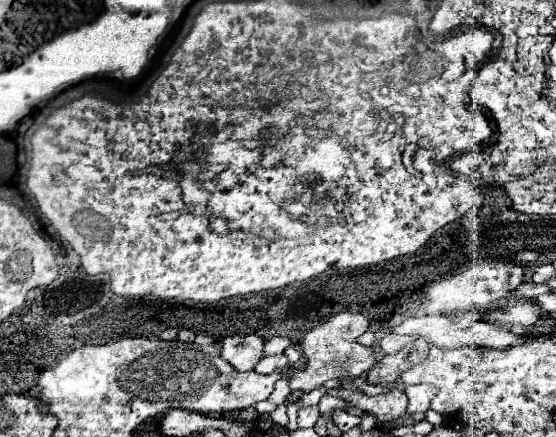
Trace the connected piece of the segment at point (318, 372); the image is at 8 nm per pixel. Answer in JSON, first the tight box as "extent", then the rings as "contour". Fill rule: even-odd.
{"extent":[289,311,375,393],"contour":[[[341,311],[341,313],[333,315],[331,319],[327,319],[325,323],[307,331],[303,341],[299,343],[299,349],[303,351],[305,363],[301,369],[297,369],[289,375],[291,391],[309,393],[309,391],[321,387],[329,377],[353,379],[353,377],[359,377],[365,371],[369,371],[375,363],[375,349],[357,343],[357,337],[361,337],[367,329],[369,329],[367,317],[363,317],[361,313]]]}

